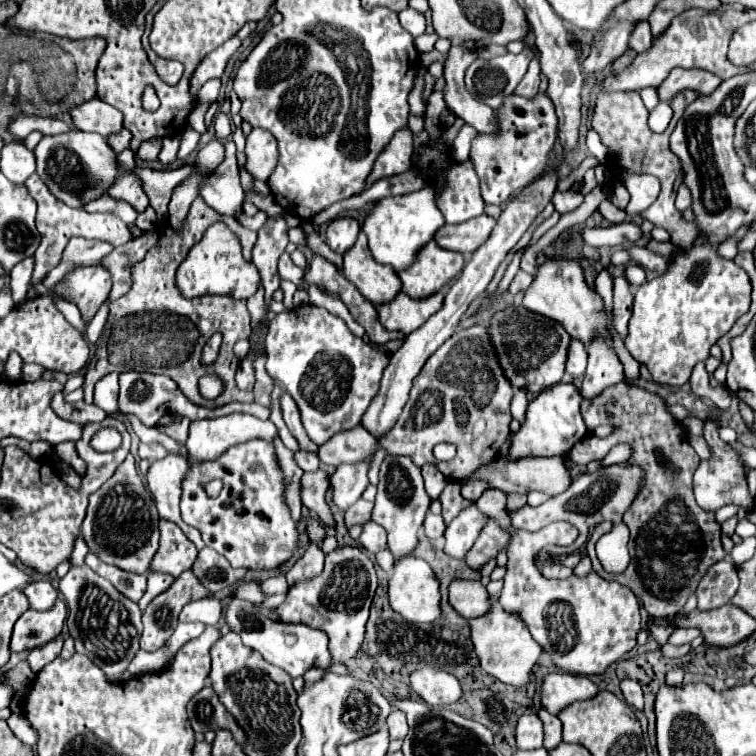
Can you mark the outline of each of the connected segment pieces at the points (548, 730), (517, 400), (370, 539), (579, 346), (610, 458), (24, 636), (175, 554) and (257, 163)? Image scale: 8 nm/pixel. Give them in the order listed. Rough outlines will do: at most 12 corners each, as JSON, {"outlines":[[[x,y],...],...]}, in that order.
{"outlines":[[[539,711],[545,725],[543,747],[553,751],[563,741],[557,715]],[[517,391],[511,401],[511,415],[523,423],[527,391]],[[373,521],[363,525],[359,537],[367,551],[387,547],[385,529]],[[571,339],[567,373],[581,377],[587,367],[585,343]],[[617,445],[601,461],[601,467],[627,461],[631,449]],[[67,607],[25,611],[13,629],[11,651],[31,651],[53,641]],[[161,519],[161,545],[149,571],[179,577],[199,551],[175,523]],[[265,129],[247,137],[247,171],[267,181],[277,167],[277,139]]]}

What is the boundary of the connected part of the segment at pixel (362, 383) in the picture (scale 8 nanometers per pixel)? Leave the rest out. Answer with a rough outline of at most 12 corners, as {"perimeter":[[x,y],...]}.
{"perimeter":[[315,305],[269,323],[267,373],[317,445],[367,409],[387,351]]}

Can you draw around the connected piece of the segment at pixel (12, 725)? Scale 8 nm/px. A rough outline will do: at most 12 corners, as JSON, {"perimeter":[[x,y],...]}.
{"perimeter":[[11,713],[9,729],[29,747],[35,747],[37,733],[23,715]]}

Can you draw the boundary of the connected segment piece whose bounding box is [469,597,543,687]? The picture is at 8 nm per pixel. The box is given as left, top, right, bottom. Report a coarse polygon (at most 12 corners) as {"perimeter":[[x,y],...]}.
{"perimeter":[[491,597],[471,619],[481,667],[527,687],[543,649],[517,615]]}

